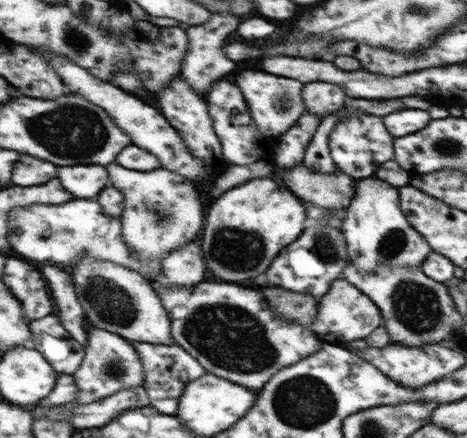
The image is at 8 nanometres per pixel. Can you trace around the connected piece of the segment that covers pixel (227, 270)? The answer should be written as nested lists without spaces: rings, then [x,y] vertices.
[[[253,178],[218,196],[206,211],[205,224],[200,233],[204,240],[206,268],[226,282],[238,282],[264,274],[272,260],[284,246],[292,245],[305,230],[306,208],[286,186],[270,180]]]

